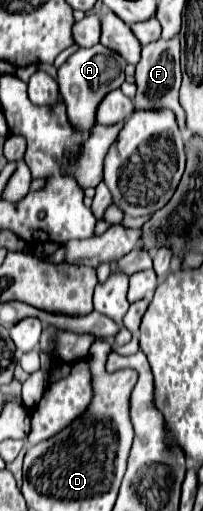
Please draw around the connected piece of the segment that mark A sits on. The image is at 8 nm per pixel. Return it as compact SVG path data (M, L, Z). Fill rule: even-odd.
M96 44L92 48L80 48L58 68L60 96L66 104L68 120L70 124L74 124L74 128L78 128L78 132L88 132L92 126L96 126L98 104L102 102L102 96L120 88L120 84L124 82L124 68L124 58L102 44Z

